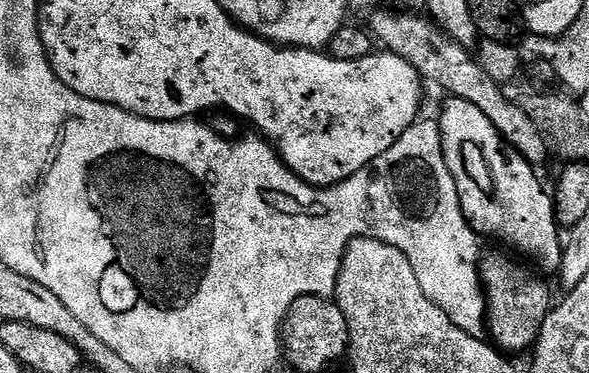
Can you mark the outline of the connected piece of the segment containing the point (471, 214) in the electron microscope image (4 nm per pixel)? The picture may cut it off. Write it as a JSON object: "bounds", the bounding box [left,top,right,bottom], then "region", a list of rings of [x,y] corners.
{"bounds":[438,96,564,274],"region":[[[449,96],[447,100],[444,110],[438,114],[442,151],[446,167],[450,167],[450,175],[454,175],[454,187],[458,187],[464,218],[477,234],[484,236],[485,233],[496,241],[513,245],[546,272],[555,274],[564,258],[564,245],[561,226],[556,224],[553,194],[544,190],[532,162],[500,136],[482,111],[457,97]]]}

